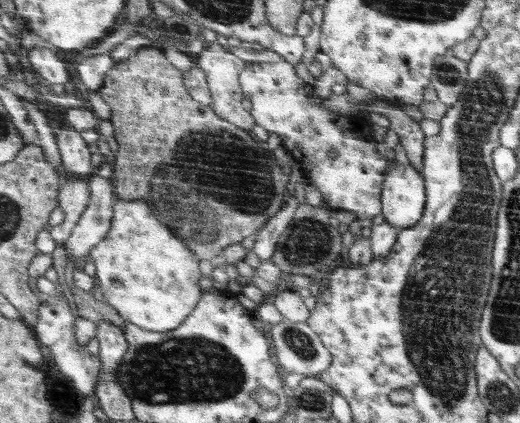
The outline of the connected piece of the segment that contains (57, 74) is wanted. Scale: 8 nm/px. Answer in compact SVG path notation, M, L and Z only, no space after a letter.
M35 47L28 52L28 60L33 64L39 78L53 84L67 84L71 80L67 61L61 60L51 49Z

